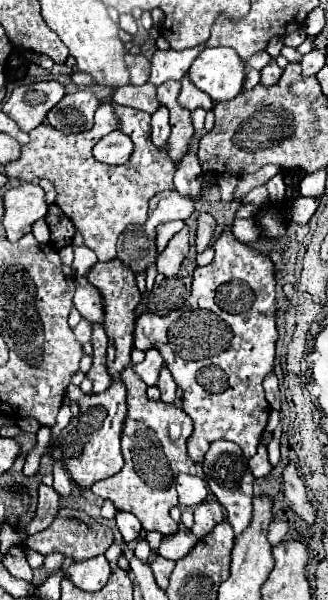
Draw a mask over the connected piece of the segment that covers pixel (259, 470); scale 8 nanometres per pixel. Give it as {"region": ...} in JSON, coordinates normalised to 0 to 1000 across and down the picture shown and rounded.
{"region":[[[793,742],[793,745],[787,745],[787,755],[756,765],[756,775],[762,775],[774,795],[805,795],[805,792],[829,782],[829,775],[823,775],[823,768],[817,768],[811,742]]]}

